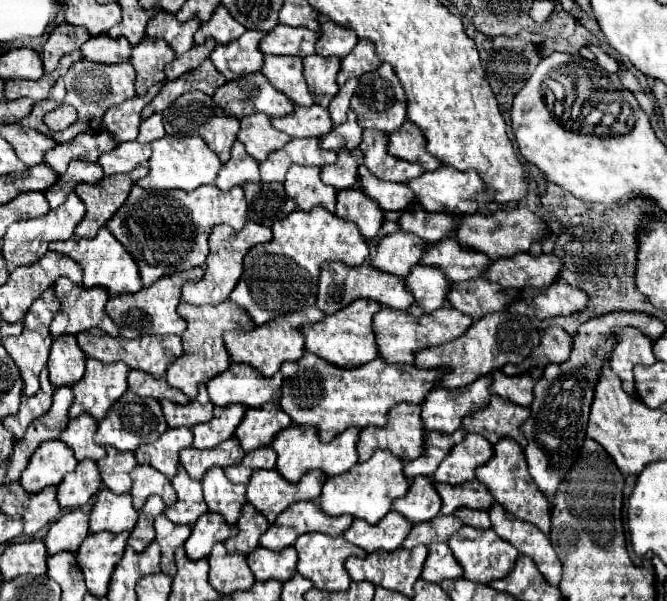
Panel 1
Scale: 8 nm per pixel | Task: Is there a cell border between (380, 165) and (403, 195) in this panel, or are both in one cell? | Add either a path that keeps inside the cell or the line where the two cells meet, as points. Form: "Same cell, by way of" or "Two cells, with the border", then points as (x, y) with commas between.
Two cells, with the border (364, 164), (367, 166), (367, 169), (369, 169), (369, 171), (373, 172), (373, 175), (380, 177), (381, 179), (383, 179), (383, 181), (409, 184)

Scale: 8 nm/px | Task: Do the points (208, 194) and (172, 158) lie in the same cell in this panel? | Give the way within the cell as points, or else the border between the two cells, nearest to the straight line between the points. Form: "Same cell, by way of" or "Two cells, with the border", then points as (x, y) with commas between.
Two cells, with the border (136, 184), (139, 187), (148, 190), (180, 189), (185, 191), (193, 191), (193, 189), (197, 189), (197, 187), (200, 187), (201, 185), (215, 184)

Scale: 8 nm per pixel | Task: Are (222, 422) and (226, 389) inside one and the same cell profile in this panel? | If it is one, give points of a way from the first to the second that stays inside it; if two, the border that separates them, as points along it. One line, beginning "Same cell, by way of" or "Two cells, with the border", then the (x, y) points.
Two cells, with the border (216, 406), (226, 407), (226, 404), (242, 403), (245, 404), (246, 408)

